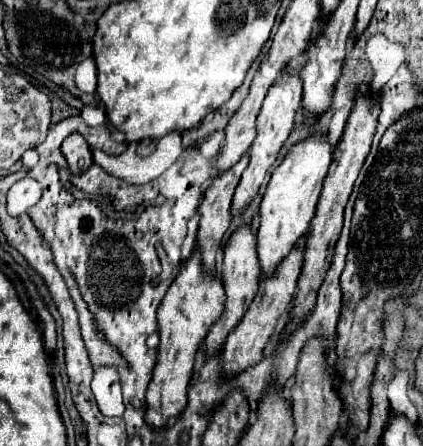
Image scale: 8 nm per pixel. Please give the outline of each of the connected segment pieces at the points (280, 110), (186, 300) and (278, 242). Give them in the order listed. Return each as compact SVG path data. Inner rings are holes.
M289 68L281 74L279 82L269 90L269 94L267 94L267 98L263 102L263 108L261 108L261 112L257 116L257 136L255 136L255 140L251 144L251 150L249 150L249 166L245 168L245 172L241 176L241 182L239 182L239 186L235 190L235 196L233 196L233 206L231 206L233 216L245 212L245 208L253 202L253 198L257 196L257 192L259 192L259 188L263 184L263 178L265 178L267 170L277 160L281 146L285 144L287 136L293 130L295 114L301 108L301 92L303 92L301 78L293 76L289 72Z
M195 250L187 262L181 264L177 278L167 290L159 312L159 348L157 348L157 364L153 368L153 376L145 394L147 412L145 422L151 428L163 428L171 418L179 416L187 406L187 388L193 372L193 362L199 346L203 344L211 324L223 312L223 284L219 284L217 276L199 276L199 260L195 260Z
M327 136L309 138L291 148L279 168L275 168L267 190L261 200L259 232L257 232L257 256L261 266L261 278L273 276L277 266L289 256L297 242L307 234L315 216L315 206L323 188L325 174L333 160L333 148Z

